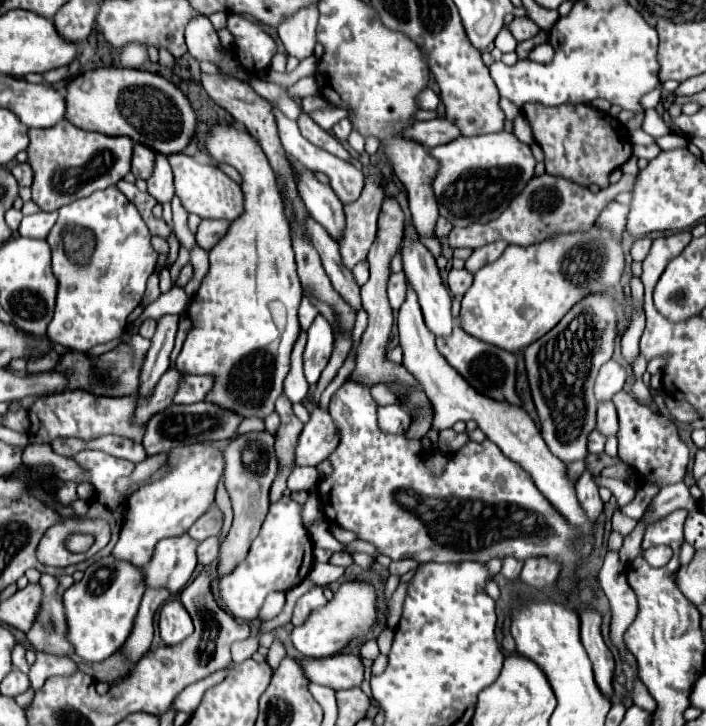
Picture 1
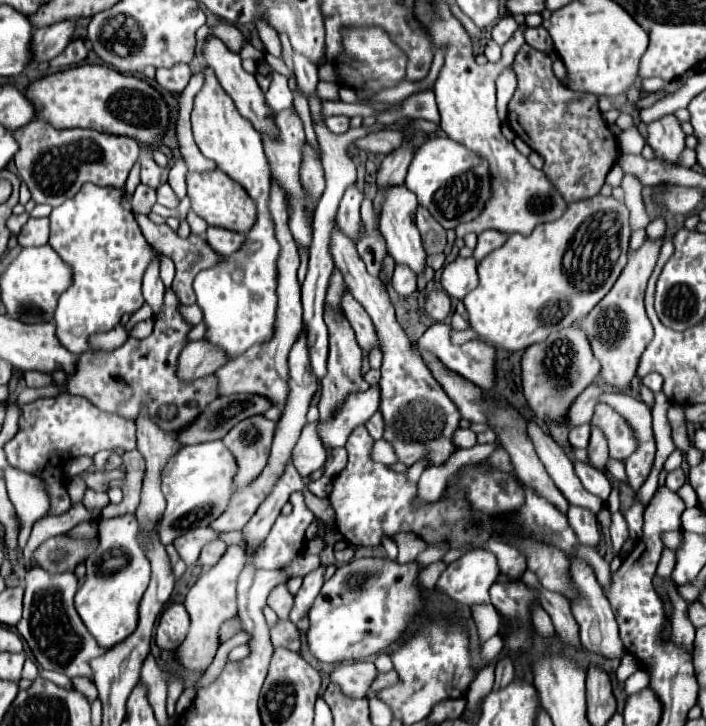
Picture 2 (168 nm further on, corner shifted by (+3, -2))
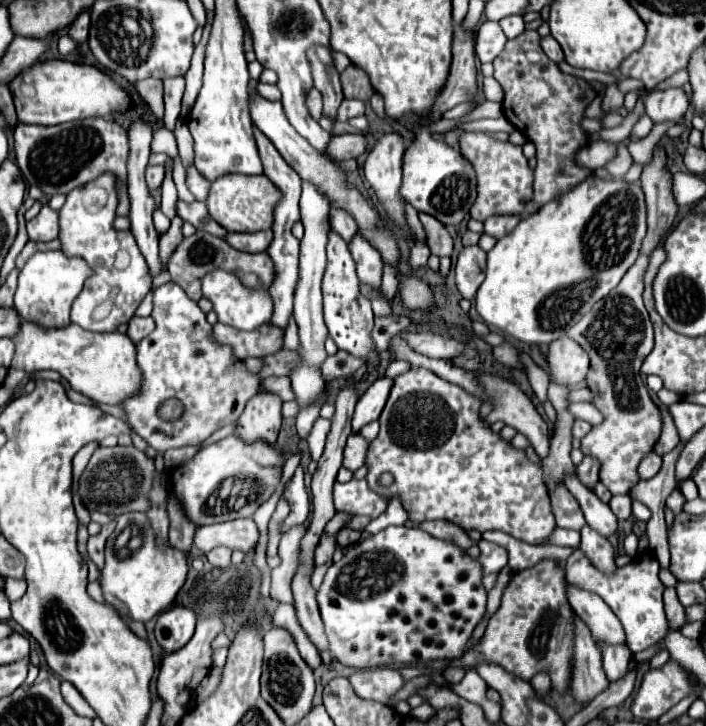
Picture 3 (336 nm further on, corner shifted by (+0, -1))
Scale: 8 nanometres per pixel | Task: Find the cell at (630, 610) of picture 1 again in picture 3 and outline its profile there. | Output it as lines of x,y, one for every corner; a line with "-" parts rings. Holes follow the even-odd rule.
617,495
609,501
609,507
611,511
615,513
615,517
619,521
625,521
631,517
631,497
629,495

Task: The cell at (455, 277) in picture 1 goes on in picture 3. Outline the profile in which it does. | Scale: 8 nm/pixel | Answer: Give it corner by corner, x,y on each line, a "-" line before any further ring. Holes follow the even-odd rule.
477,245
465,247
459,253
457,265
455,265
455,285
463,299
473,301
479,285
485,279
486,252
481,251

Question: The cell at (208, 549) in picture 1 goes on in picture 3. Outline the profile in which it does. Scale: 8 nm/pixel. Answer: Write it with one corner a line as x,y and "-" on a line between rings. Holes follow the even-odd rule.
215,547
213,551
207,553
207,561
213,565
213,567
229,567
231,565
231,549
229,547

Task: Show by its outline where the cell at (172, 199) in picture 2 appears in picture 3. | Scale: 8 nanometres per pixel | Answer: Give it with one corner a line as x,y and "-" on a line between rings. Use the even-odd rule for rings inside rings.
177,201
175,209
177,209
177,215
179,215
183,221
189,221
195,229
207,231
207,233
217,235
217,237
225,237
227,231
225,231
221,225
217,225
217,221
213,221
213,219
209,217
205,203
201,203
201,201
195,201
195,203

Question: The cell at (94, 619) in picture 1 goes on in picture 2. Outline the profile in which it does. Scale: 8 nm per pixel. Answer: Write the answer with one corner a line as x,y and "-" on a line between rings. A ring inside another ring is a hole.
134,514
102,520
100,546
86,560
86,582
76,594
76,610
90,634
102,648
126,640
138,624
138,606
150,582
150,562
138,542
138,520

